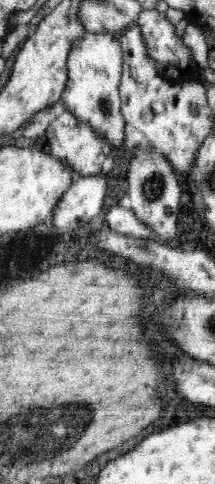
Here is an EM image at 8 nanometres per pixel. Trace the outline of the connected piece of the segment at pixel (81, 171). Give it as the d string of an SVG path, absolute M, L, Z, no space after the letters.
M69 111L56 116L48 125L45 135L45 144L39 145L41 150L69 165L76 176L98 175L102 171L102 163L106 161L106 157L112 155L109 143L101 135L96 134L85 121L79 121Z

